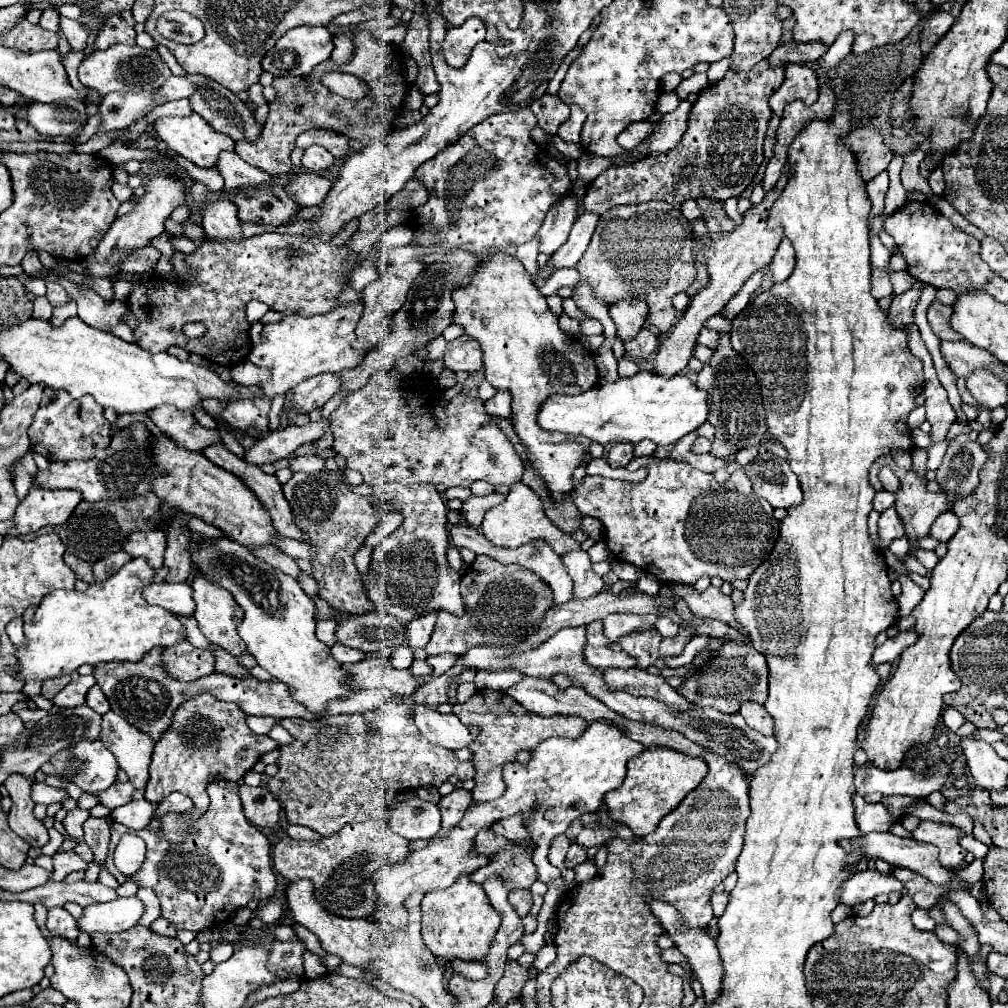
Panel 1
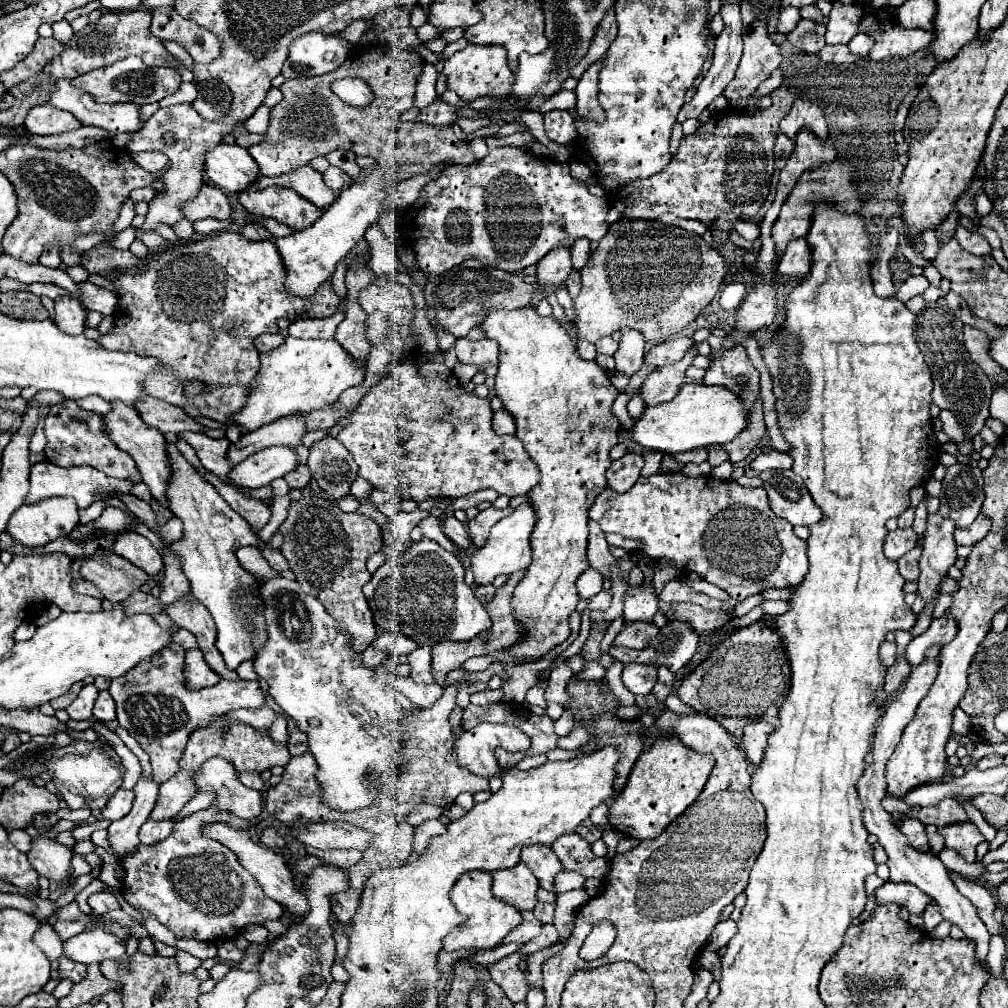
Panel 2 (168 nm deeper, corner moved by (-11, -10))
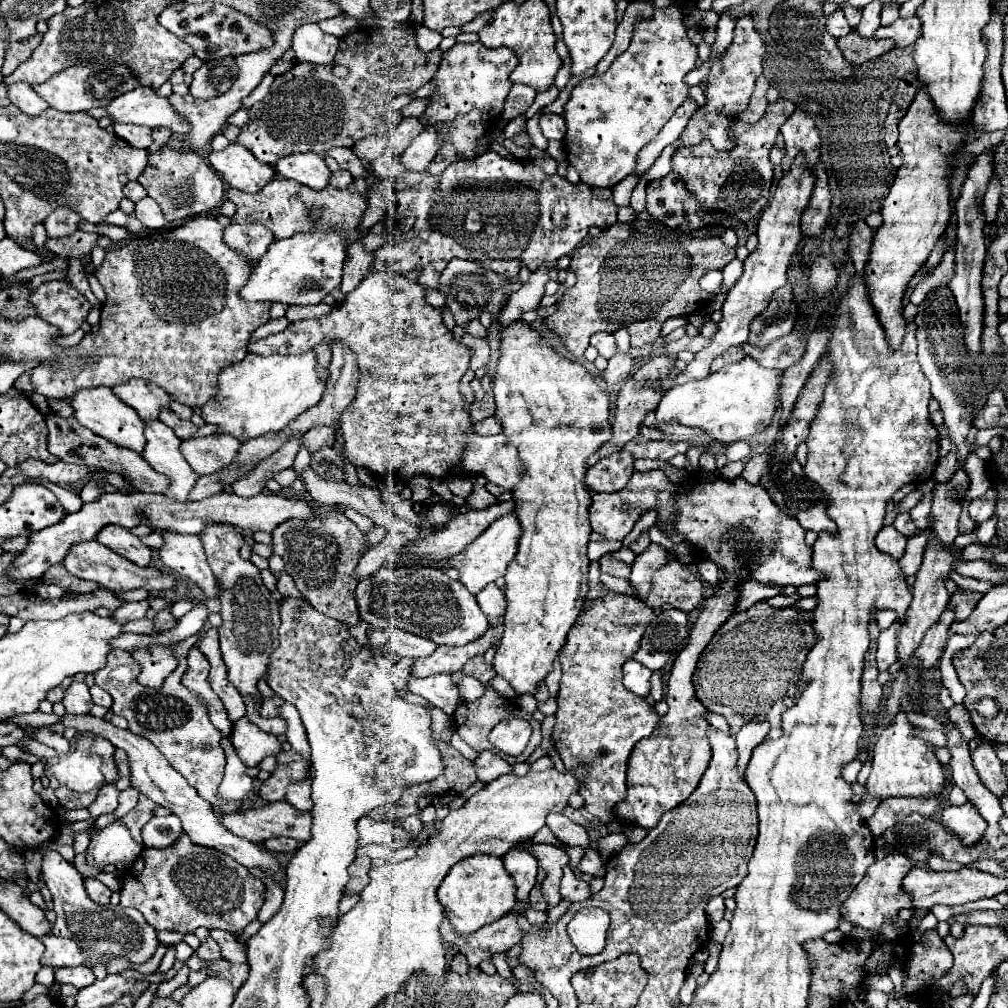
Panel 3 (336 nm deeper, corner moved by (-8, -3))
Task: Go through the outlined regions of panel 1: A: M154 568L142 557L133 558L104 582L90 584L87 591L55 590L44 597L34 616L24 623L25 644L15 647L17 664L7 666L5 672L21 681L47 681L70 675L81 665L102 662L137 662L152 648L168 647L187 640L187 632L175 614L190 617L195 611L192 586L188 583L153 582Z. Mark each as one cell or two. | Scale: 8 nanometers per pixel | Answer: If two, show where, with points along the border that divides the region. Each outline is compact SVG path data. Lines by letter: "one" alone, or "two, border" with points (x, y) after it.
A: two, border (152, 582), (149, 582), (142, 589), (143, 598), (149, 604), (161, 606), (174, 614)

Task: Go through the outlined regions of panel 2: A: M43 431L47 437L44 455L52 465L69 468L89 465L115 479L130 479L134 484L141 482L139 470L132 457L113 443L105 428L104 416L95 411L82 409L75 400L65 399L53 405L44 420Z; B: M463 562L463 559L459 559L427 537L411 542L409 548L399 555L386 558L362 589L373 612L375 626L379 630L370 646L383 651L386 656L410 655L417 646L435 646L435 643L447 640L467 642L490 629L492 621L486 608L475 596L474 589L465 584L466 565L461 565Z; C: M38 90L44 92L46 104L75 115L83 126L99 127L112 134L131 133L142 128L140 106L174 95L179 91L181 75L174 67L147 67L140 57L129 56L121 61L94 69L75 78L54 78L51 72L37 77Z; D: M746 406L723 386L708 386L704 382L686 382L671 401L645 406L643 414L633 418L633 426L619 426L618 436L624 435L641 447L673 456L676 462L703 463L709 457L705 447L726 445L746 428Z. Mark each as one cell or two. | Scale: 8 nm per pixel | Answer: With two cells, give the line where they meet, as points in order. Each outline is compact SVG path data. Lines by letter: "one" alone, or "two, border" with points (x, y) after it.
A: one
B: two, border (379, 631), (402, 632), (418, 645)
C: two, border (72, 80), (71, 83), (74, 86), (90, 93), (101, 102), (133, 102), (139, 106)
D: two, border (704, 448), (698, 447), (671, 455)

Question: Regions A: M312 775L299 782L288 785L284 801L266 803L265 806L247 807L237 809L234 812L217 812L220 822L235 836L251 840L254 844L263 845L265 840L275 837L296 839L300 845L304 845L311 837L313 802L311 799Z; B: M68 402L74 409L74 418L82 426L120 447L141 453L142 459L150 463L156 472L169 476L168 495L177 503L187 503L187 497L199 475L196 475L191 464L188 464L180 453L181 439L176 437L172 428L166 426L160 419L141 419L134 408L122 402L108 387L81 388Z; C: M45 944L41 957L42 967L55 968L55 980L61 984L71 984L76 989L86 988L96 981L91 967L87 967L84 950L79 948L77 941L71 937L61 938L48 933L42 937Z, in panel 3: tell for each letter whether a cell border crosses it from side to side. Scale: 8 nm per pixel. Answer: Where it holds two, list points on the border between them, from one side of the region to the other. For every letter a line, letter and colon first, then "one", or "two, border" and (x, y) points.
A: two, border (284, 801), (287, 801), (299, 811), (310, 812)
B: two, border (143, 419), (145, 443), (141, 453)
C: two, border (85, 963), (70, 966), (55, 969)

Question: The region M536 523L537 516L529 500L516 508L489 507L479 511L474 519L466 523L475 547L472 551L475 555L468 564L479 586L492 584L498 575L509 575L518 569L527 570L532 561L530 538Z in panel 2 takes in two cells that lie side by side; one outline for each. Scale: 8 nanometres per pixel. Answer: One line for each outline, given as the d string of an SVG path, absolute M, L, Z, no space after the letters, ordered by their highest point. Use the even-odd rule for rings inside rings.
M531 502L522 503L514 508L513 513L497 521L492 527L487 542L482 547L473 549L475 555L468 564L473 571L476 583L480 585L492 584L498 575L509 575L518 569L525 569L532 561L532 548L530 545L531 534L537 523L537 516Z
M494 506L479 511L474 519L466 523L468 533L471 536L473 547L479 548L485 545L487 538L493 526L497 521L513 513L514 508L507 506L504 508L495 508Z

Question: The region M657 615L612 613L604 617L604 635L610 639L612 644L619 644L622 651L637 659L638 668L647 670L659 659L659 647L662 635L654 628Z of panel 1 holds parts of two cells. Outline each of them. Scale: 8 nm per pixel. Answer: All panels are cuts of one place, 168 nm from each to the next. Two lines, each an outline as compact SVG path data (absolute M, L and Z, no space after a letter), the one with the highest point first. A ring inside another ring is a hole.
M612 613L604 617L604 635L610 639L612 644L618 644L618 640L624 634L633 633L637 630L648 630L654 628L657 615Z
M650 628L624 634L618 640L618 644L622 651L637 659L638 668L647 670L659 659L662 638L655 628Z

